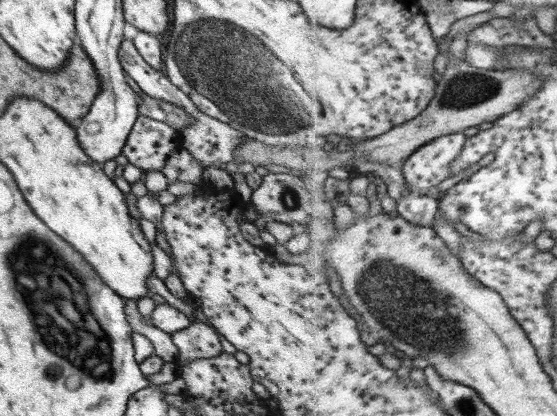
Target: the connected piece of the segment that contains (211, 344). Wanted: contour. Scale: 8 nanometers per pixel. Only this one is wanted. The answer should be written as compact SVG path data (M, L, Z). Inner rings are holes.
M194 320L186 328L173 332L170 338L178 351L174 364L186 364L191 360L207 359L221 354L222 347L212 328L213 326Z

